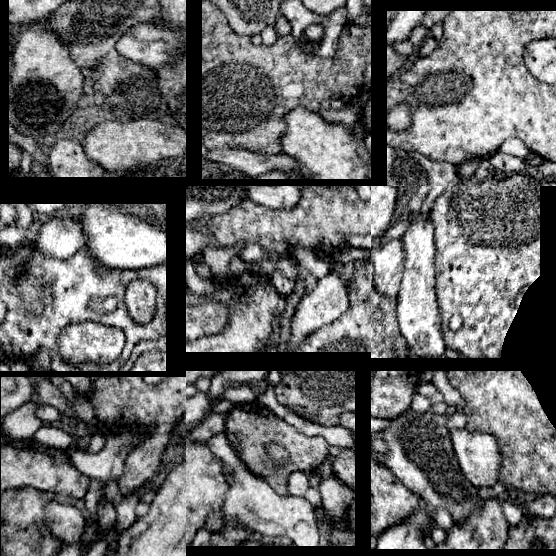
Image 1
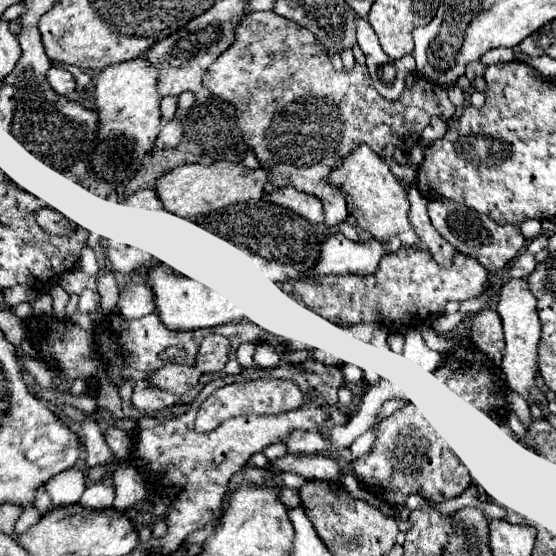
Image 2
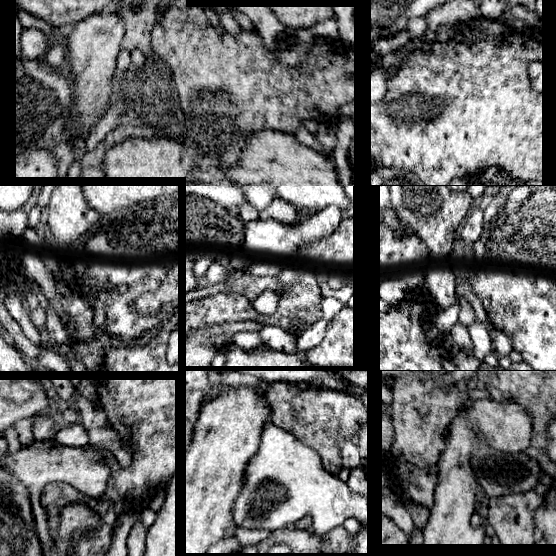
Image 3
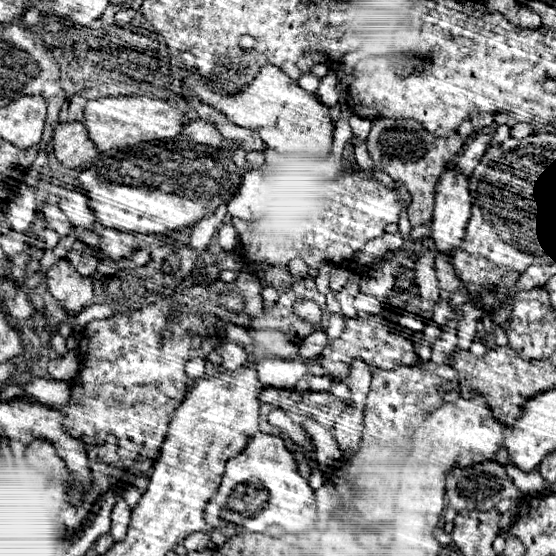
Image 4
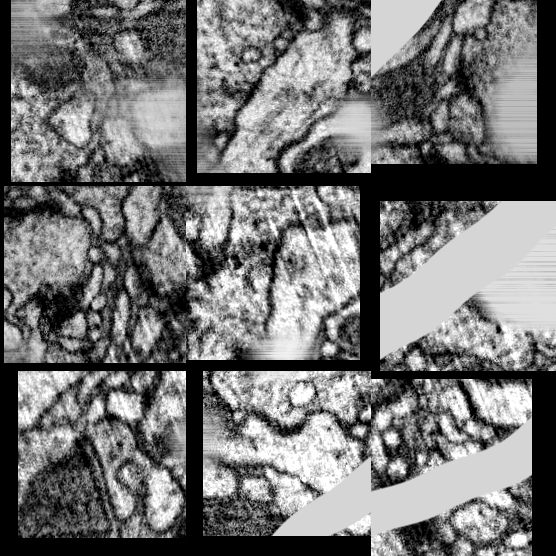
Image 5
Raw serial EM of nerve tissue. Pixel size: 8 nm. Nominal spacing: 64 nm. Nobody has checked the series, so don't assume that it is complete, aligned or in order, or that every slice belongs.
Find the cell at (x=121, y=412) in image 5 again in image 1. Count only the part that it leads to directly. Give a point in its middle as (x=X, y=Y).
(x=51, y=437)

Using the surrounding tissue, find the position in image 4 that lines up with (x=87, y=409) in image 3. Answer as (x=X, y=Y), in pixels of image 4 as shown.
(x=73, y=366)

